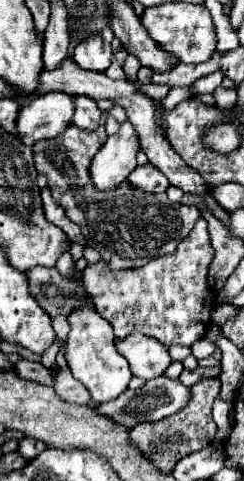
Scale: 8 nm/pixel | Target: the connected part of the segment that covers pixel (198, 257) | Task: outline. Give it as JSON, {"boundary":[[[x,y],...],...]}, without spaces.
{"boundary":[[[200,218],[188,238],[184,238],[170,256],[156,258],[132,270],[112,270],[104,260],[98,260],[88,264],[82,276],[86,276],[86,292],[92,296],[98,314],[114,326],[114,336],[118,340],[132,332],[142,332],[164,344],[182,342],[182,346],[192,346],[206,334],[212,308],[216,308],[214,290],[208,288],[212,258],[214,248],[210,244],[208,224]]]}

